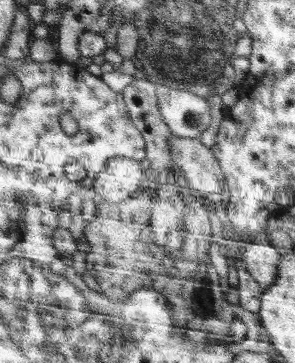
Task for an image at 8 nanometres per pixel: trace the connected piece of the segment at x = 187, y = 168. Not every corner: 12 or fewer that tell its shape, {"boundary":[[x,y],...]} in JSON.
{"boundary":[[174,135],[173,159],[202,194],[224,192],[227,176],[212,147]]}

